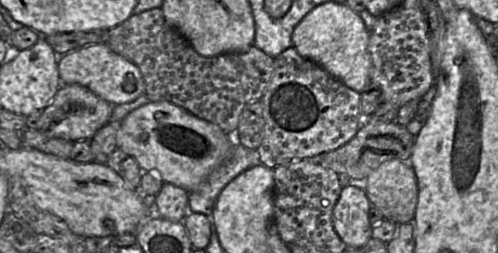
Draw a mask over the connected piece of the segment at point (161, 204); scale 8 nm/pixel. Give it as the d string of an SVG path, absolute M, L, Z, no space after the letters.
M163 183L154 198L154 213L162 218L183 222L188 213L189 192L171 183Z

